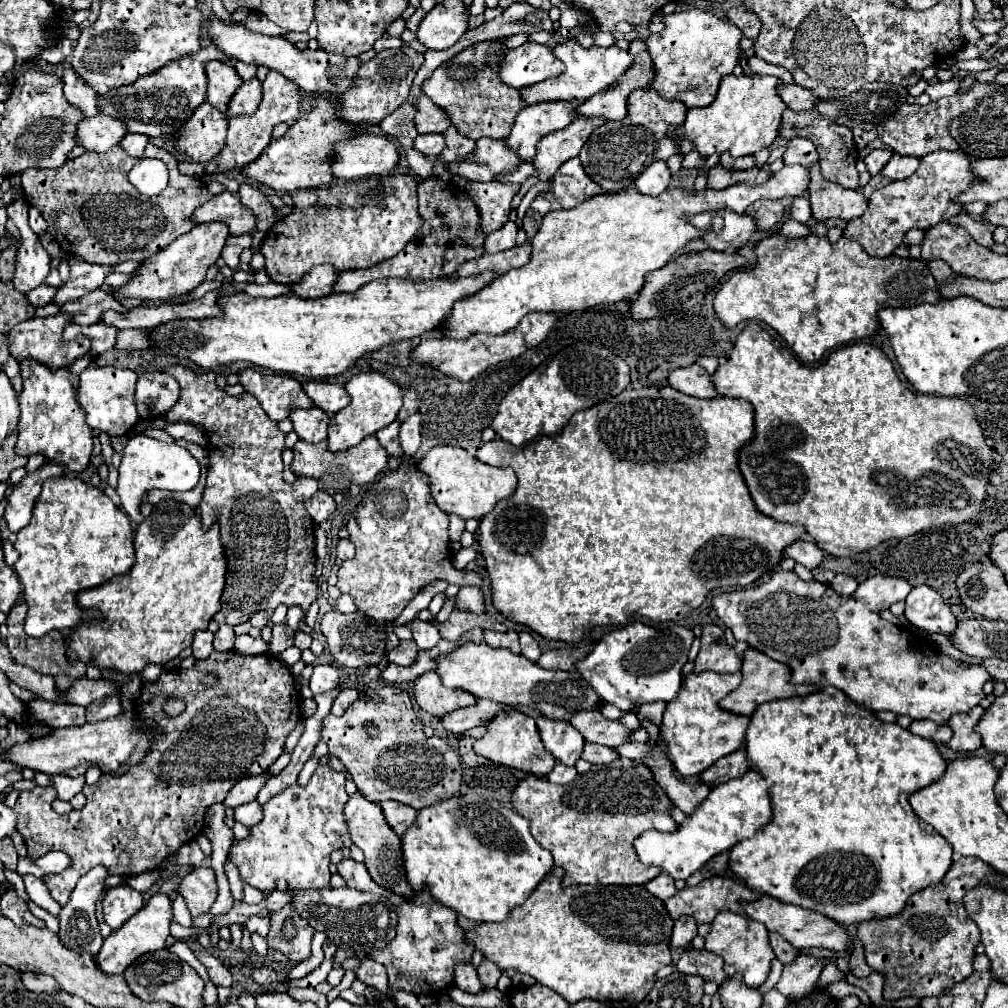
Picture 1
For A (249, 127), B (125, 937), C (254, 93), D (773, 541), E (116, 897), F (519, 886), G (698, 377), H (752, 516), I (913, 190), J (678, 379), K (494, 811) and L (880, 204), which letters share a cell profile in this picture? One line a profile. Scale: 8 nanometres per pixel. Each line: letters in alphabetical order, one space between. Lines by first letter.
A
B
C
D H
E
F K
G J
I L

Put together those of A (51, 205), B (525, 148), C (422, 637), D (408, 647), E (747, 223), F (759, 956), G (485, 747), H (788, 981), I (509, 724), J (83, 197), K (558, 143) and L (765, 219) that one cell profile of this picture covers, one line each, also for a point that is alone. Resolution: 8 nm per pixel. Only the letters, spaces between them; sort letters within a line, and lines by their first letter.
A J
B
C
D
E
F
G I
H
K
L

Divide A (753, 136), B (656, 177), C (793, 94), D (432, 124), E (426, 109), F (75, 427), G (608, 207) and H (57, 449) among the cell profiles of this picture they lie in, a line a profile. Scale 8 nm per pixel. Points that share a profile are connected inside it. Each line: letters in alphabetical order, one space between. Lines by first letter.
A
B
C
D E
F H
G

